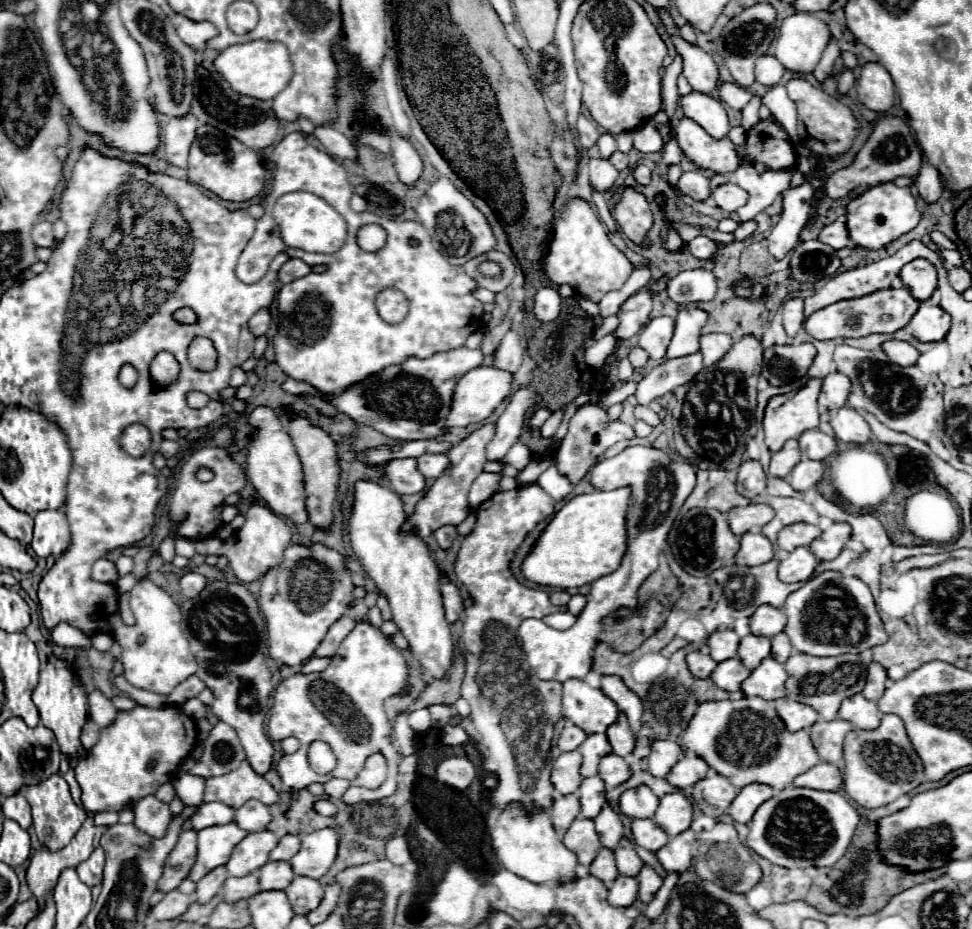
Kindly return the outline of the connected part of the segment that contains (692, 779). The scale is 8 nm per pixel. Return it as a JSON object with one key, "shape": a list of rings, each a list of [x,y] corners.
{"shape":[[[686,755],[670,769],[666,779],[670,785],[674,785],[678,789],[686,789],[686,787],[692,787],[694,783],[698,783],[700,779],[704,779],[706,771],[708,771],[708,763],[702,757]]]}

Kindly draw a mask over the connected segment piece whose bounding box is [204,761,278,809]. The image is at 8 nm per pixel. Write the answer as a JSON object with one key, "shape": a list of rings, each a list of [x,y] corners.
{"shape":[[[244,761],[236,771],[222,775],[222,777],[210,777],[206,781],[204,801],[222,801],[228,807],[242,807],[246,801],[258,799],[264,805],[274,805],[278,801],[278,793],[274,787],[252,771],[250,763]]]}

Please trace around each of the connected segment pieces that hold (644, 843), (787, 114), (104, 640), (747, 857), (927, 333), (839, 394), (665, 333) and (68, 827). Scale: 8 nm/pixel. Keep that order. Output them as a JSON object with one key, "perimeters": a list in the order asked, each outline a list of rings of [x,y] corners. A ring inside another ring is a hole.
{"perimeters":[[[[634,819],[632,835],[634,835],[636,845],[654,853],[668,843],[668,835],[652,819]]],[[[776,85],[766,91],[766,107],[772,111],[772,115],[786,127],[792,143],[800,143],[800,137],[796,133],[796,105],[788,99],[786,89],[782,85]]],[[[98,633],[98,635],[94,635],[92,637],[92,647],[96,649],[96,651],[110,651],[110,647],[112,647],[112,637],[110,635],[106,635],[106,633]]],[[[716,823],[714,829],[702,831],[698,835],[698,857],[694,867],[700,879],[714,881],[716,885],[736,893],[748,893],[760,881],[760,867],[752,859],[752,853],[748,851],[748,847],[740,843],[732,823]]],[[[922,301],[920,309],[904,329],[918,341],[942,341],[950,329],[950,315],[942,307]]],[[[836,371],[836,373],[830,373],[824,377],[818,405],[826,407],[830,411],[836,411],[836,409],[844,407],[848,395],[850,395],[850,379]]],[[[654,317],[650,323],[642,329],[638,345],[650,353],[652,359],[664,359],[668,343],[672,339],[674,331],[674,319],[672,317]]],[[[52,775],[48,781],[42,781],[40,785],[24,787],[22,795],[32,805],[32,817],[34,817],[34,831],[38,835],[38,841],[48,851],[60,851],[70,843],[70,839],[76,835],[76,831],[82,827],[84,819],[88,817],[82,807],[78,807],[68,791],[68,783],[60,775]]]]}

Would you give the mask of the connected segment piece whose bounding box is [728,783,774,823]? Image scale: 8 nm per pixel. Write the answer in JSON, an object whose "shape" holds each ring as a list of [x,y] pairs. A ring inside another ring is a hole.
{"shape":[[[752,783],[752,785],[746,785],[738,797],[732,801],[728,813],[730,817],[736,821],[736,823],[748,823],[752,819],[752,815],[756,813],[756,809],[768,801],[770,797],[774,795],[774,789],[768,787],[768,785],[762,785],[762,783]]]}

